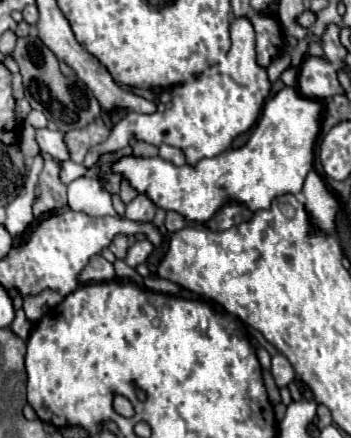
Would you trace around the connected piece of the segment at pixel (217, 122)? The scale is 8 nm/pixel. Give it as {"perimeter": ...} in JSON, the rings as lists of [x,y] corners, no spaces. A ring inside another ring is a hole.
{"perimeter":[[[232,17],[230,21],[230,37],[232,47],[228,51],[228,57],[224,63],[212,65],[200,75],[192,77],[190,81],[184,81],[170,89],[172,99],[170,107],[166,111],[156,113],[126,113],[116,121],[108,141],[104,141],[100,147],[94,147],[86,159],[84,167],[92,167],[100,153],[104,151],[116,151],[128,145],[130,137],[142,139],[152,145],[168,143],[172,147],[178,147],[184,151],[186,161],[194,165],[196,161],[204,157],[214,157],[222,151],[226,151],[232,143],[232,139],[238,133],[246,133],[252,129],[262,113],[262,107],[270,95],[272,83],[268,79],[268,73],[262,65],[258,65],[256,59],[256,33],[248,17]]]}

